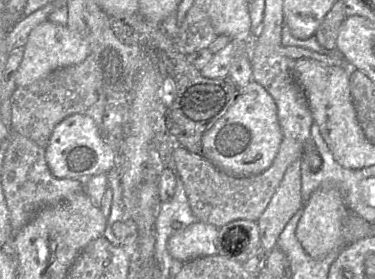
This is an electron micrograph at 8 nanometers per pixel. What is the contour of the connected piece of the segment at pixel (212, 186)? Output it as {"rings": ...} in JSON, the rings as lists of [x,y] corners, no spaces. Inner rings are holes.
{"rings":[[[284,137],[270,168],[253,176],[237,176],[221,170],[210,160],[191,153],[183,146],[177,145],[173,151],[173,161],[185,187],[192,212],[200,222],[212,224],[217,228],[235,220],[257,222],[270,203],[287,168],[303,156],[303,144],[293,138]]]}

